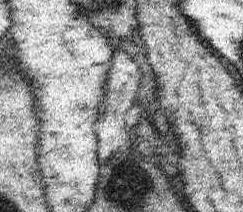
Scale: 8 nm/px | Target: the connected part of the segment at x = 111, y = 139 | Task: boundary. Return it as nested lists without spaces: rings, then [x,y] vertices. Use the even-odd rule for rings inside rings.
[[[115,51],[115,60],[113,70],[111,71],[111,77],[109,78],[108,93],[107,93],[107,109],[104,109],[102,114],[102,121],[97,126],[97,132],[101,138],[101,146],[99,152],[101,155],[102,164],[106,163],[110,157],[118,153],[118,151],[128,148],[133,143],[128,143],[132,137],[130,137],[130,126],[126,121],[126,113],[136,105],[138,97],[140,97],[140,91],[142,91],[142,77],[144,77],[144,71],[142,71],[142,65],[126,51]]]

